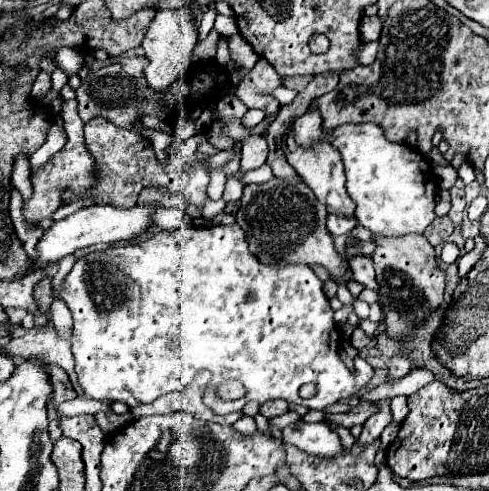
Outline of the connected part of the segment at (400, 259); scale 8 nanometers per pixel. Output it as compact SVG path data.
M375 235L377 249L373 263L379 283L379 305L383 309L385 331L399 345L405 345L405 335L425 323L433 311L439 309L445 295L445 271L439 269L433 245L423 235L407 235L385 239Z

